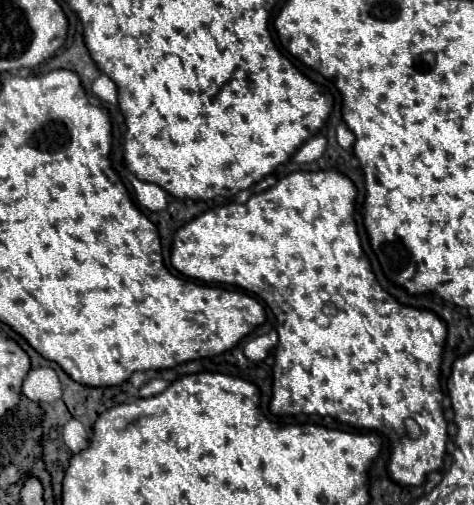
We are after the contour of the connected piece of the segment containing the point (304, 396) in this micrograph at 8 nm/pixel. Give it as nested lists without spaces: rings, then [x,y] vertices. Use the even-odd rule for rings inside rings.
[[[337,169],[315,171],[315,173],[311,173],[311,171],[291,173],[291,175],[283,177],[275,187],[271,187],[263,193],[254,194],[245,205],[230,202],[223,207],[215,207],[215,209],[211,209],[211,211],[207,211],[199,217],[195,217],[193,221],[189,221],[185,227],[181,227],[175,233],[171,263],[179,273],[183,273],[191,279],[199,279],[199,281],[205,281],[205,283],[237,285],[237,287],[257,295],[259,299],[263,299],[271,307],[271,311],[277,317],[277,333],[279,333],[279,343],[277,343],[277,349],[275,349],[275,365],[273,365],[273,399],[271,399],[271,405],[269,405],[271,413],[275,413],[275,415],[297,415],[297,413],[331,415],[331,417],[337,417],[339,421],[343,421],[347,425],[357,427],[357,429],[377,431],[383,437],[387,437],[391,447],[393,447],[393,459],[389,459],[391,477],[401,485],[421,485],[421,483],[425,483],[425,479],[431,471],[439,471],[443,467],[443,459],[445,459],[447,421],[443,417],[443,407],[441,407],[443,391],[441,391],[441,383],[439,383],[439,367],[441,367],[443,343],[445,343],[445,337],[447,337],[447,325],[433,311],[401,305],[393,295],[389,295],[379,285],[379,281],[375,281],[375,273],[371,269],[369,259],[363,253],[361,239],[359,239],[359,233],[357,233],[357,225],[355,225],[355,219],[353,219],[355,197],[357,197],[355,183],[349,177],[345,177],[343,173],[339,173]],[[407,417],[415,419],[421,427],[421,435],[417,439],[413,439],[409,435],[407,427],[405,427]]]

